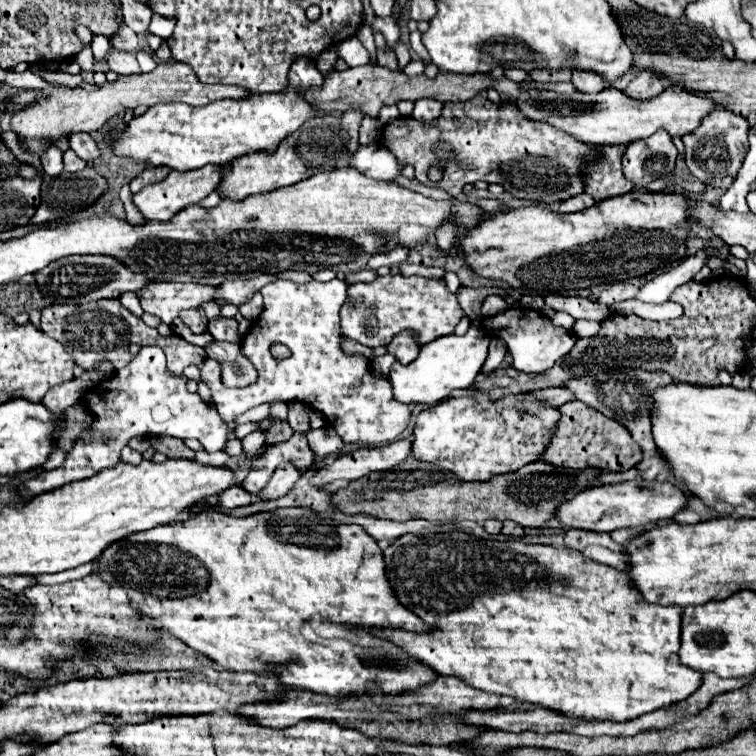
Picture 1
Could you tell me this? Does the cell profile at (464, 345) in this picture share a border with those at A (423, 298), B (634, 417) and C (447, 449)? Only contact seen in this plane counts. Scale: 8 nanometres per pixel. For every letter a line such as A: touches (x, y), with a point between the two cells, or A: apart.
A: touches (437, 338)
B: apart
C: touches (438, 402)

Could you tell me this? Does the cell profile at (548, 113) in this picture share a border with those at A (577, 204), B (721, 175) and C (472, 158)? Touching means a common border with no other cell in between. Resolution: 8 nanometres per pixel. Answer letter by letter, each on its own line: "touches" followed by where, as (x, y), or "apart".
A: apart
B: touches (700, 121)
C: touches (552, 126)

